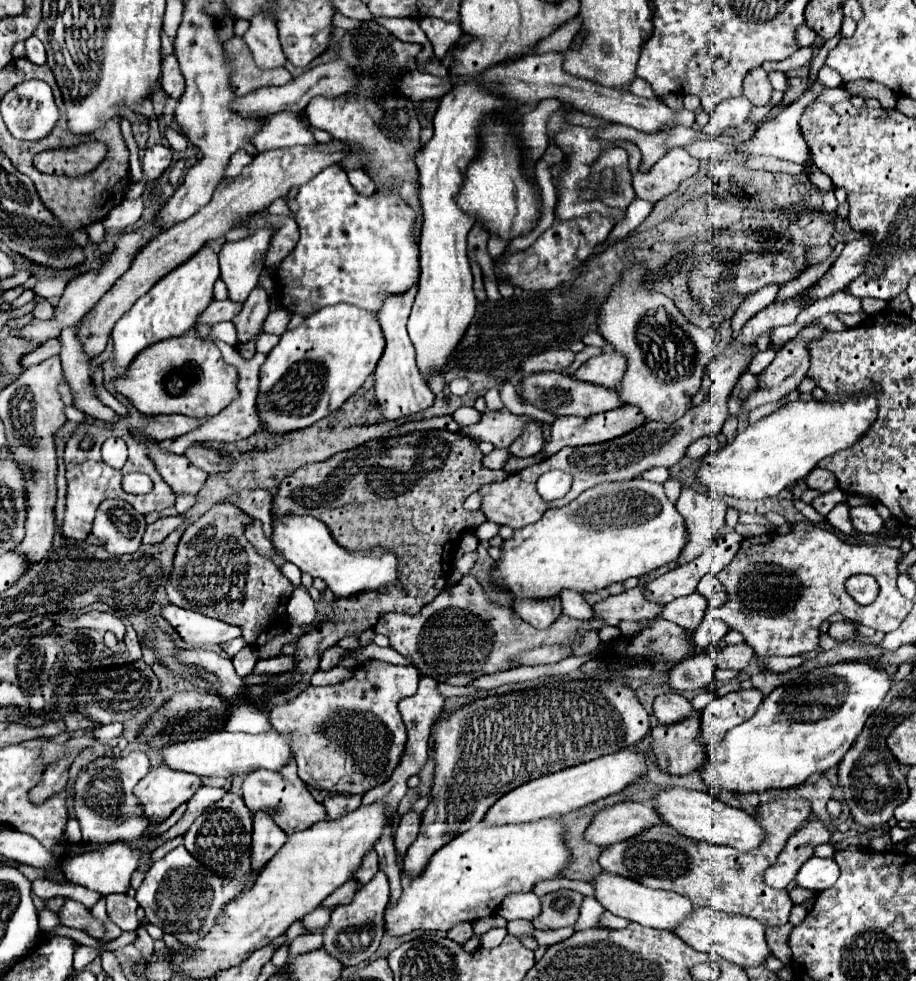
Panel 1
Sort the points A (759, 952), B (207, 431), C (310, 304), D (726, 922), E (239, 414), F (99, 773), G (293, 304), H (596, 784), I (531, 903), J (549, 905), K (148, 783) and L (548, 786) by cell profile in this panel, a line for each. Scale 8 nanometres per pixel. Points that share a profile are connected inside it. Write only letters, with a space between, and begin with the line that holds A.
A D
B E
C G
F
H L
I
J
K

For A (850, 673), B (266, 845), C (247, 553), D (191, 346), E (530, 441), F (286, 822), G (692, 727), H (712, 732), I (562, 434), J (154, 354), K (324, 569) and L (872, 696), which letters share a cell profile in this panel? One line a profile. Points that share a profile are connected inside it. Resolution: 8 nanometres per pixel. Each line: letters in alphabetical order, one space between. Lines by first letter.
A L
B
C
D J
E
F
G
H
I
K

